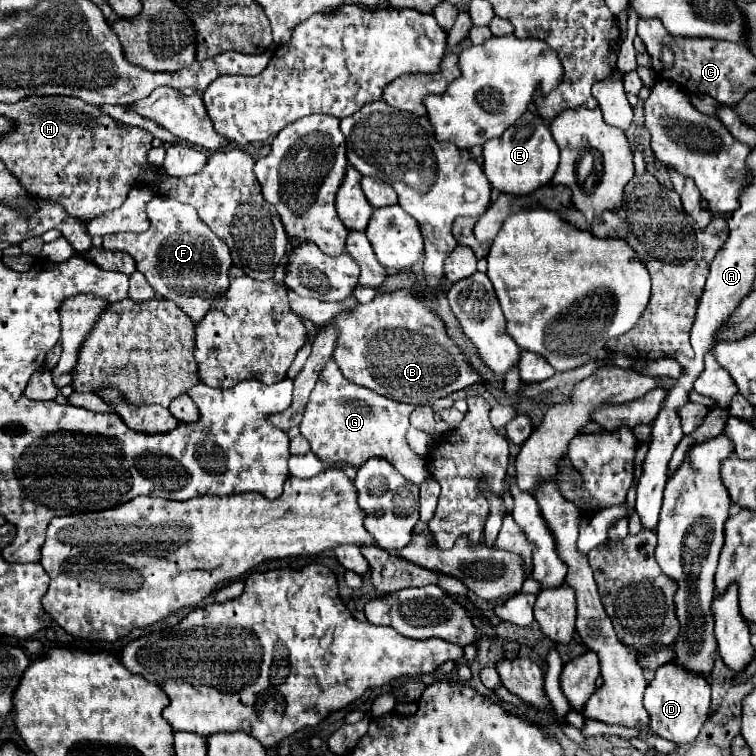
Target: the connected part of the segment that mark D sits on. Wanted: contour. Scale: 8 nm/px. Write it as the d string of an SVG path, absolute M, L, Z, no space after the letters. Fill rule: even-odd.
M665 663L655 671L653 681L645 689L645 709L649 713L651 731L663 739L675 743L693 743L709 717L711 707L711 685L705 677L679 669L679 665Z

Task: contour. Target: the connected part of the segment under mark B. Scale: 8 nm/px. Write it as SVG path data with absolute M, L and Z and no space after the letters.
M405 289L391 295L377 293L369 305L343 311L329 323L333 321L339 327L333 359L349 381L411 405L425 405L429 395L439 399L461 391L459 387L447 389L447 373L455 377L469 371L459 347L447 337L441 319Z

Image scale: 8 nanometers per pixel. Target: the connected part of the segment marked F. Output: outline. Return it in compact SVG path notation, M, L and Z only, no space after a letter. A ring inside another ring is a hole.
M153 197L147 205L147 215L151 227L145 233L107 235L103 239L103 249L129 253L155 293L177 303L197 323L209 311L215 295L223 295L229 287L229 247L211 233L191 205L179 203L177 199Z

